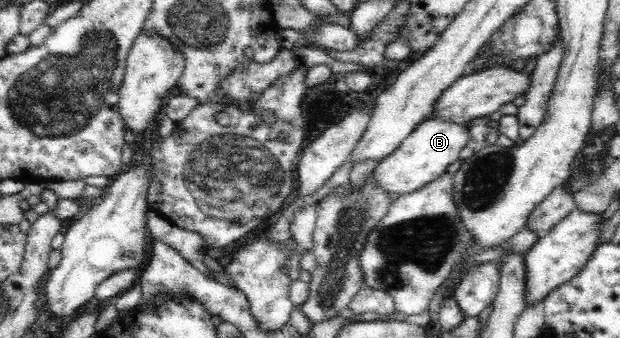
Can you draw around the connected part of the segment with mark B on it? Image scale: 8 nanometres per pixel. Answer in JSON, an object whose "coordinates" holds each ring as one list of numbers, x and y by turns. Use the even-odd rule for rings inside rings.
{"coordinates":[[430,114,426,116,406,138,375,168,375,182,388,192,410,194,420,186,432,182,440,174,446,173,446,168,456,162,461,150,468,144,471,134,470,126,463,122,450,122,447,118,438,118]]}

